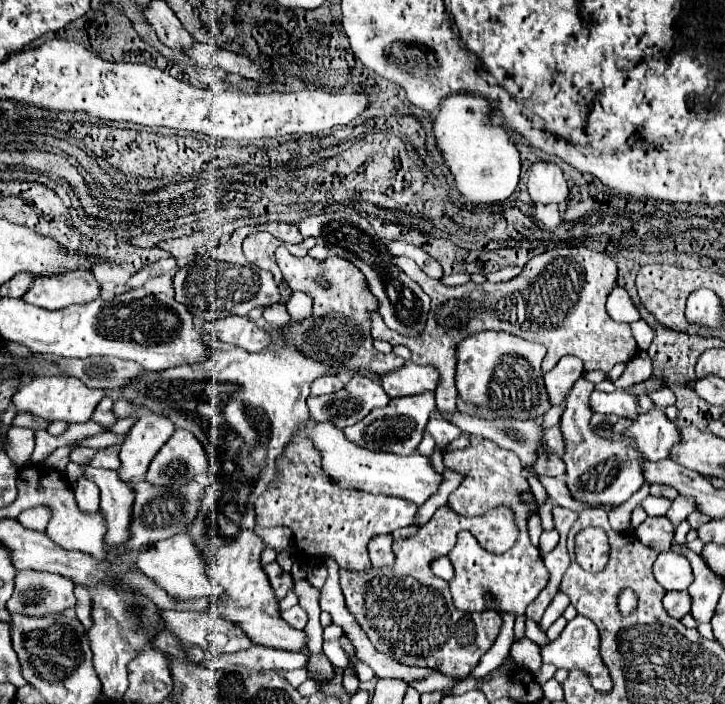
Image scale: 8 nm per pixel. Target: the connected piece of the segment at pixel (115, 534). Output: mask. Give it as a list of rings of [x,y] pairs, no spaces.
[[[83,466],[83,474],[101,490],[101,512],[107,518],[107,544],[117,546],[119,542],[127,542],[127,522],[131,522],[131,502],[135,498],[133,488],[113,470]]]

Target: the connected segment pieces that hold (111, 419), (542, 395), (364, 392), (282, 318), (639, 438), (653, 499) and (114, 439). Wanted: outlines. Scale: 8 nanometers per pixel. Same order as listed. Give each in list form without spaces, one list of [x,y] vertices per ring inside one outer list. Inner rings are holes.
[[[105,396],[105,398],[99,402],[99,406],[95,408],[91,420],[99,422],[99,424],[103,424],[103,426],[113,426],[113,424],[115,424],[117,418],[115,418],[115,414],[113,414],[113,400],[111,400],[109,396]]]
[[[483,332],[465,338],[457,350],[457,390],[459,398],[469,406],[489,408],[497,412],[497,418],[513,420],[539,420],[549,408],[549,394],[543,382],[541,360],[545,348],[541,344],[527,342],[507,332]]]
[[[355,374],[351,382],[327,396],[309,396],[307,406],[315,422],[329,422],[335,428],[345,428],[365,418],[373,408],[387,406],[389,396],[381,390],[379,382]]]
[[[271,304],[263,308],[263,320],[267,322],[267,326],[271,328],[271,332],[279,332],[279,328],[287,326],[289,322],[289,312],[285,308],[285,304]]]
[[[659,408],[641,414],[625,436],[635,438],[639,450],[643,450],[643,456],[651,462],[671,458],[671,448],[681,442],[677,426]]]
[[[647,496],[641,506],[645,508],[645,512],[649,516],[665,516],[667,510],[671,508],[671,502],[667,498],[661,498],[661,496]]]
[[[105,430],[105,432],[101,432],[101,434],[83,438],[83,440],[75,442],[73,446],[91,446],[91,448],[99,450],[99,448],[107,448],[107,446],[111,446],[111,444],[123,442],[123,438],[125,438],[125,436],[121,436],[121,434],[115,434],[115,432],[111,432],[111,430]]]

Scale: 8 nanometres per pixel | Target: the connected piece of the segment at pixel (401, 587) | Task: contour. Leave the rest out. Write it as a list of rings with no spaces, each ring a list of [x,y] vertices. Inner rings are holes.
[[[445,504],[413,538],[393,544],[393,566],[371,570],[367,574],[339,570],[345,606],[379,652],[409,666],[437,668],[455,678],[471,674],[481,656],[493,646],[503,624],[503,618],[495,612],[463,614],[455,610],[449,584],[443,578],[437,578],[429,568],[433,558],[449,554],[451,542],[455,542],[457,534],[465,530],[465,524],[467,518],[455,514],[455,510]]]

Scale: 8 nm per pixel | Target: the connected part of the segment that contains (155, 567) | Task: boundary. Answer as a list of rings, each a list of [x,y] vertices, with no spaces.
[[[177,534],[175,538],[155,542],[151,546],[143,546],[137,566],[149,576],[159,582],[173,598],[201,598],[201,596],[215,596],[223,594],[225,590],[209,580],[207,576],[207,560],[203,558],[201,550],[195,546],[189,534]]]

